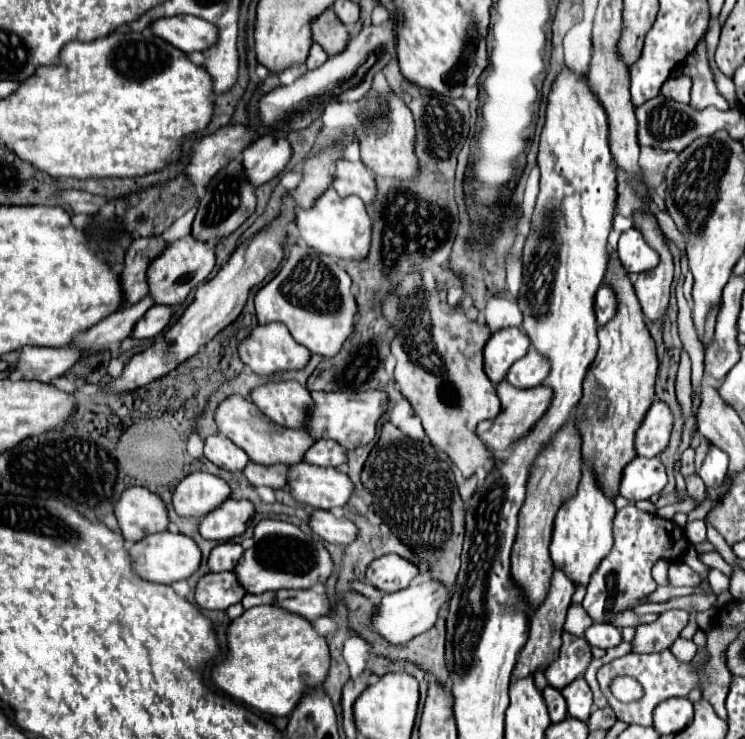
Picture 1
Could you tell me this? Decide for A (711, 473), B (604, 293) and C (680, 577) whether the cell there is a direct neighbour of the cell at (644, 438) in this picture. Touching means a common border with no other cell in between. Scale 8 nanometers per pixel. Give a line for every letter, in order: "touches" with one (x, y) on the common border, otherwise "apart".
A: apart
B: apart
C: apart

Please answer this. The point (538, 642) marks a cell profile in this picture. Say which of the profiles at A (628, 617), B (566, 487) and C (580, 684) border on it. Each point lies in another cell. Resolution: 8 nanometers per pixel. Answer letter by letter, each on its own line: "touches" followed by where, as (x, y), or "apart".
A: apart
B: touches (547, 589)
C: apart

